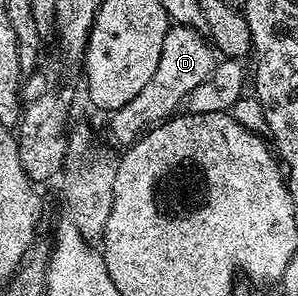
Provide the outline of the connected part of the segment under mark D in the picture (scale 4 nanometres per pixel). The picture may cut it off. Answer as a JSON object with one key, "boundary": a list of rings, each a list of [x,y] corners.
{"boundary":[[[169,26],[162,41],[162,53],[158,57],[158,69],[154,69],[154,77],[146,81],[142,93],[138,93],[134,101],[111,112],[108,135],[114,146],[127,149],[153,125],[175,116],[181,110],[187,95],[211,77],[217,67],[218,52],[210,45],[209,40],[200,34],[195,27]]]}

